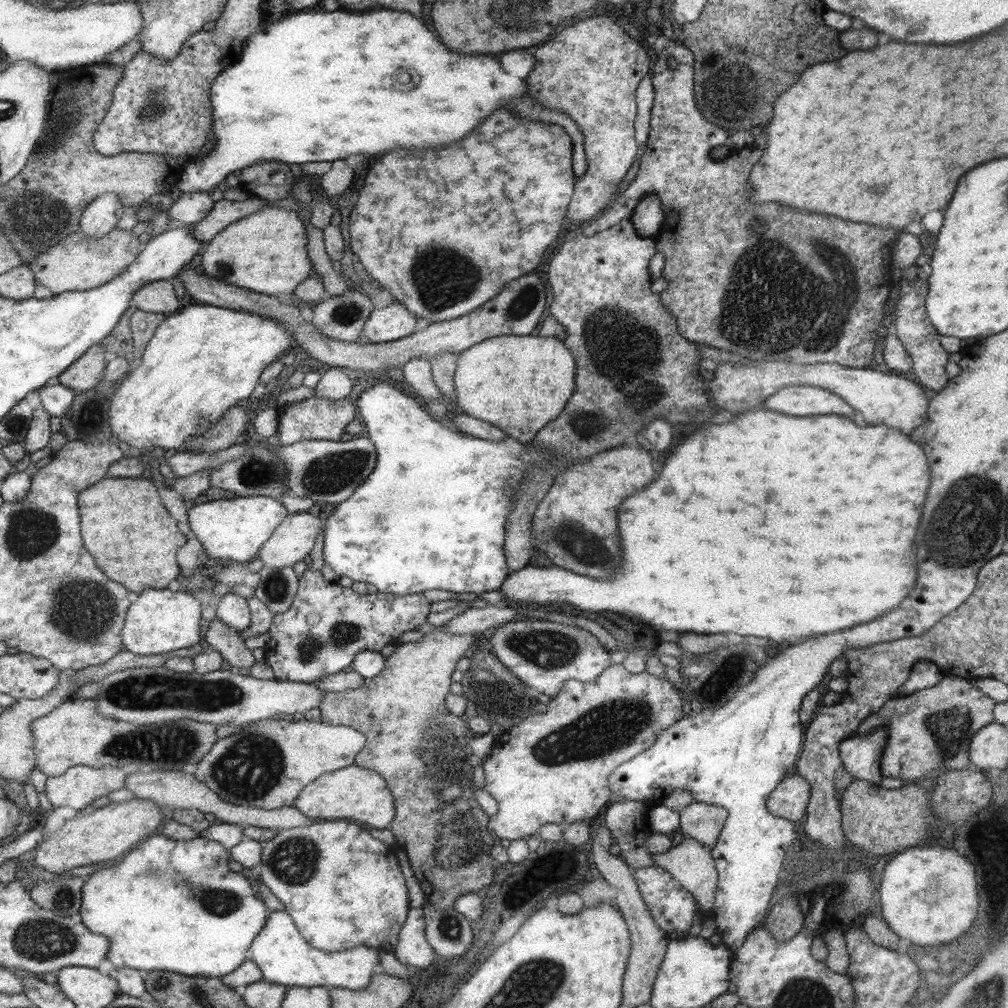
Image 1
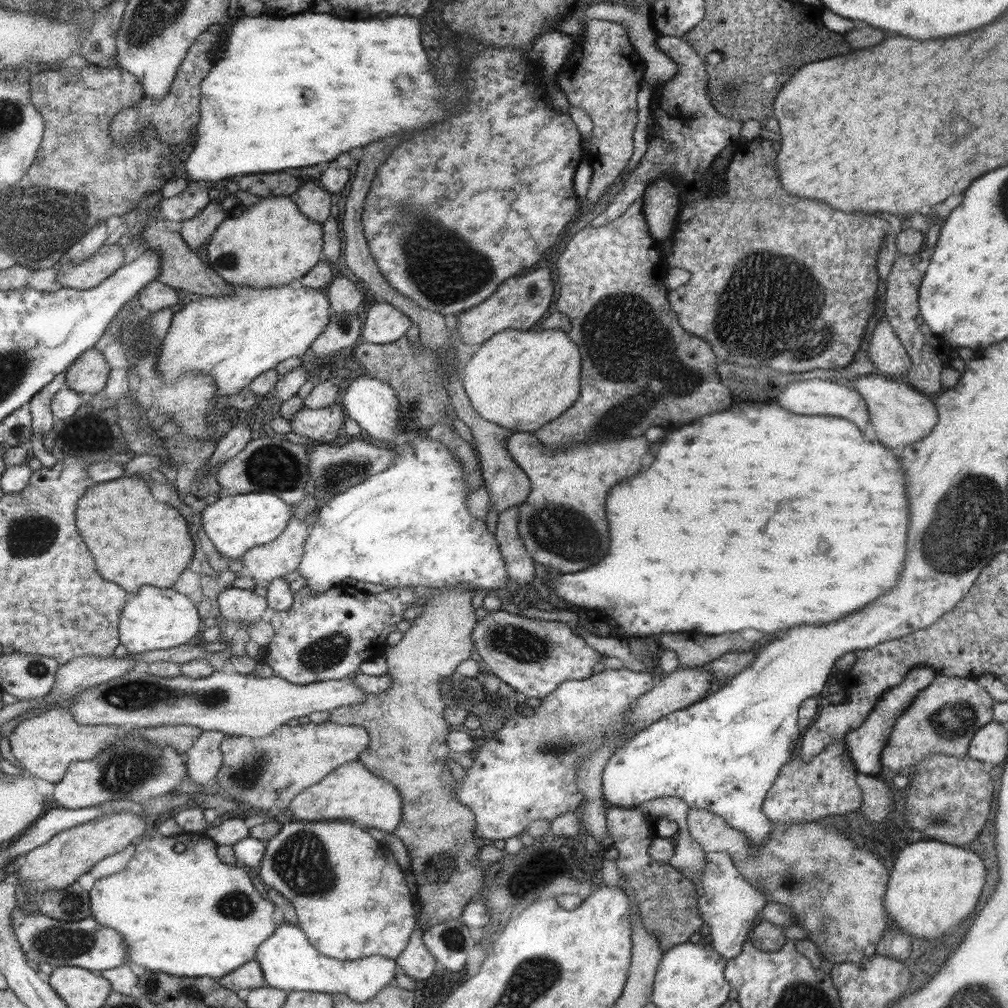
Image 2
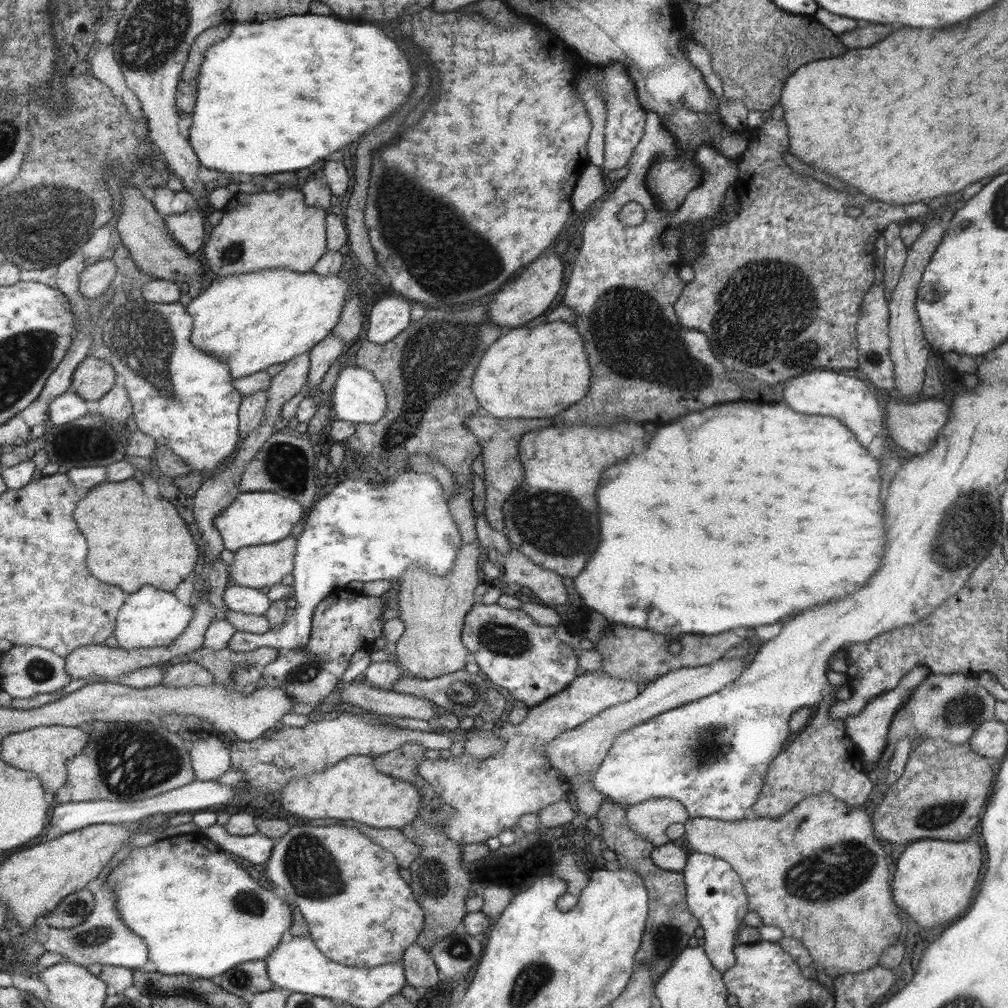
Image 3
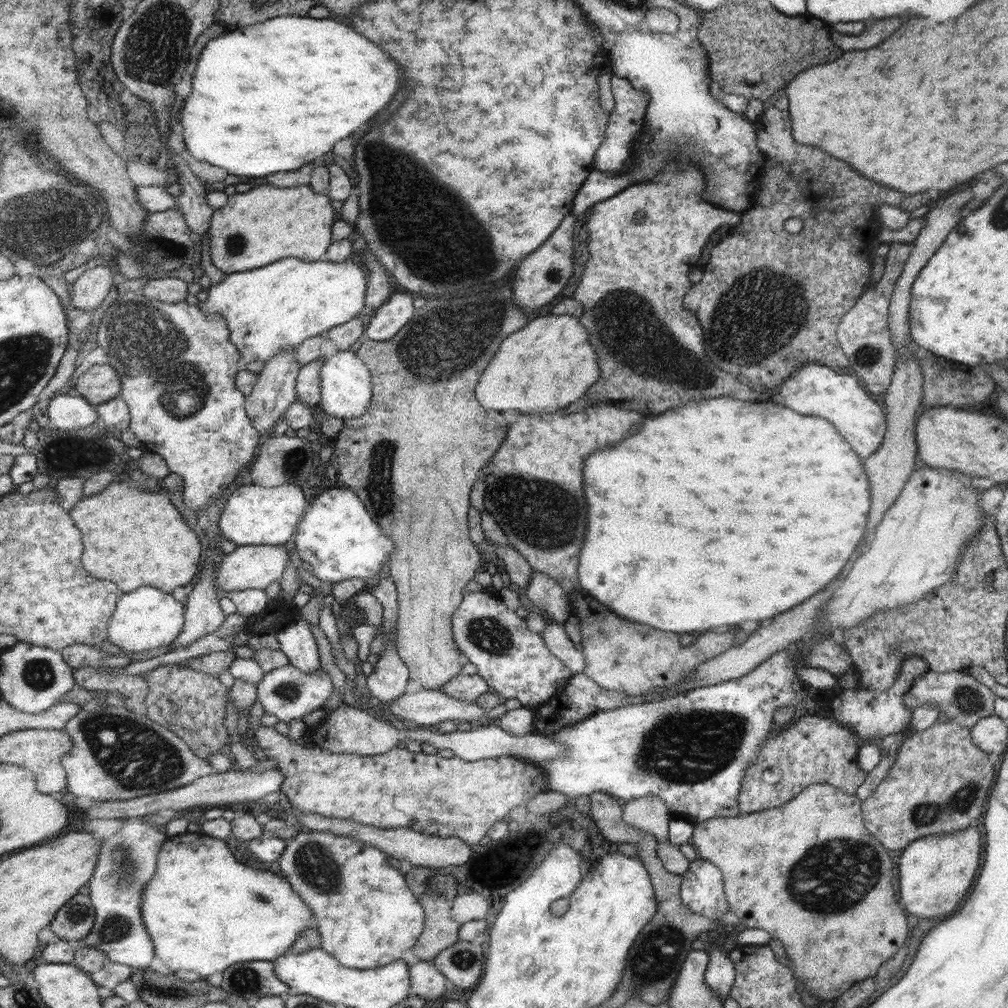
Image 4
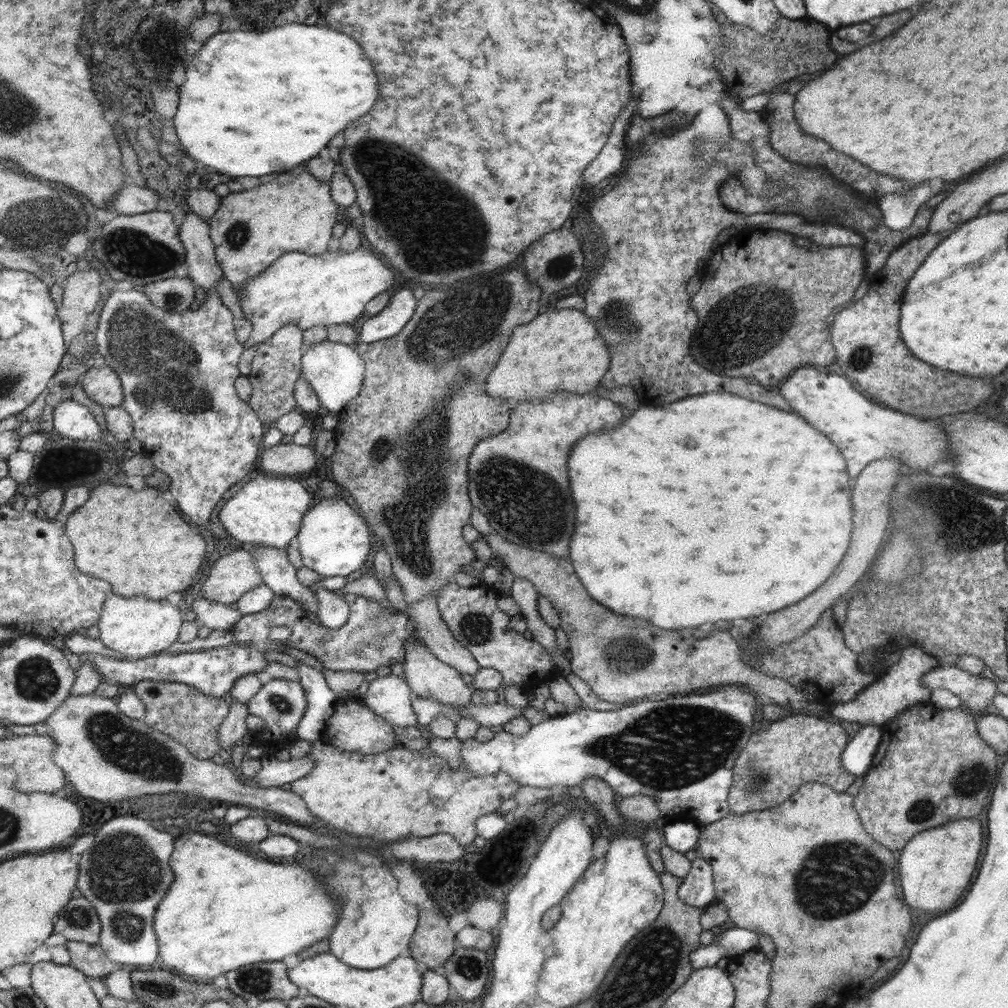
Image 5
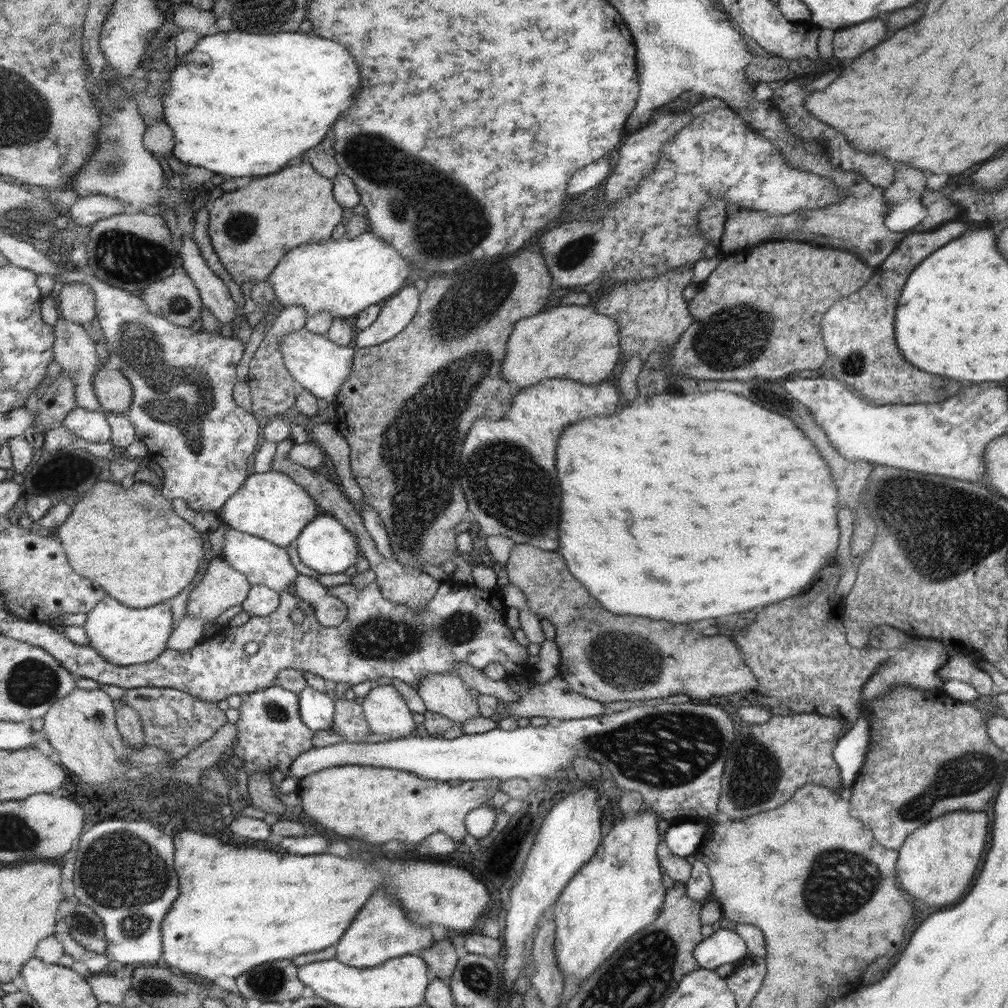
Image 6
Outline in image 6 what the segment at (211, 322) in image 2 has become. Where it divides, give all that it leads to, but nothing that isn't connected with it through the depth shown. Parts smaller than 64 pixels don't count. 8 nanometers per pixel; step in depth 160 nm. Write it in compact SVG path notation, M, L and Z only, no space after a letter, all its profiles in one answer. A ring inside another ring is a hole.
M366 231L355 238L343 236L338 240L325 240L323 244L311 242L292 248L273 267L267 282L271 284L275 311L283 307L300 306L304 308L307 317L326 310L333 318L344 319L349 316L355 317L367 306L395 295L409 281L407 274L409 274L409 266L403 257L384 241L377 239L371 231Z

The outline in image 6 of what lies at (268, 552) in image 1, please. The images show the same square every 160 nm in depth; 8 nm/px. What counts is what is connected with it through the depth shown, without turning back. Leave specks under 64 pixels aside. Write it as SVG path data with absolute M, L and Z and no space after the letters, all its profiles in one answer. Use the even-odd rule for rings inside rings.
M225 559L208 561L203 579L191 590L185 612L203 622L211 622L226 609L239 606L248 597L249 580Z

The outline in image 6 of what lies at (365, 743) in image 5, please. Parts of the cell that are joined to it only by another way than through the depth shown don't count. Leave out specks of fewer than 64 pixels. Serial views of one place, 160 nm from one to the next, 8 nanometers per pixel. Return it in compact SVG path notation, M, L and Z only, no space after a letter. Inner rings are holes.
M337 699L334 704L330 729L339 734L345 742L361 743L362 738L372 733L360 704L347 699Z

